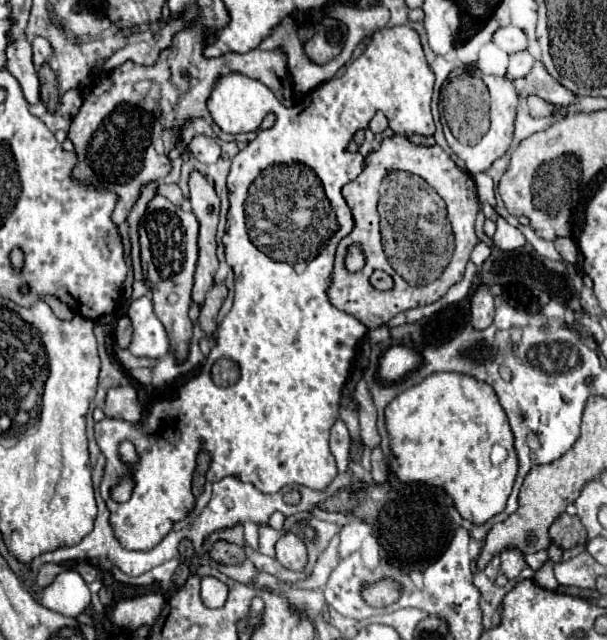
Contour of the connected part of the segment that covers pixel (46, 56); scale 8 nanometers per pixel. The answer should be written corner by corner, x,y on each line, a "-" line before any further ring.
34,37
32,41
32,51
34,51
34,67
38,69
42,63
48,63
50,61
50,43
44,39
44,37

